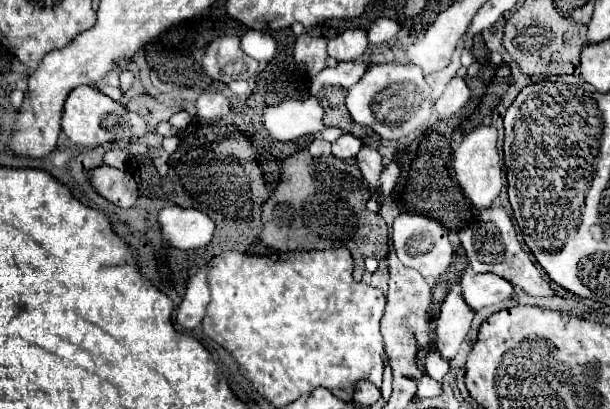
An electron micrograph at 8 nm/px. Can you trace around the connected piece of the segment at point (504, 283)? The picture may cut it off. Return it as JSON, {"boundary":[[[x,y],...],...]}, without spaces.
{"boundary":[[[464,274],[460,286],[464,300],[474,310],[498,304],[514,292],[514,286],[504,278],[496,278],[496,274]]]}

